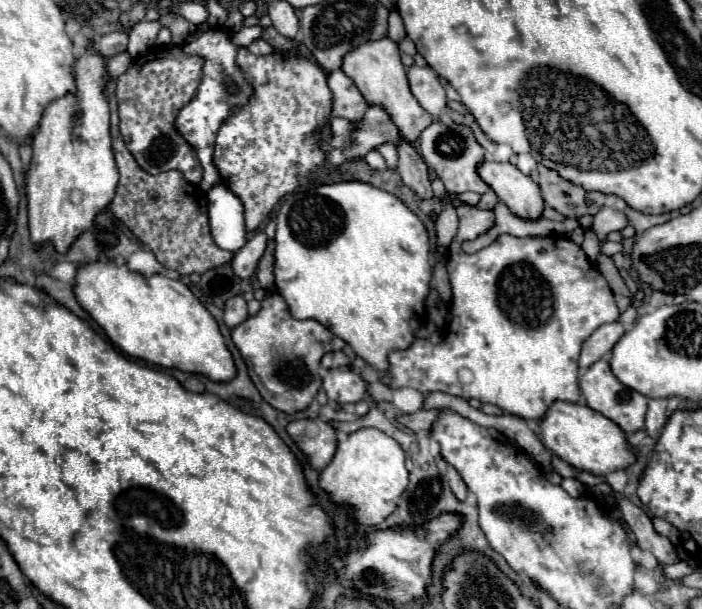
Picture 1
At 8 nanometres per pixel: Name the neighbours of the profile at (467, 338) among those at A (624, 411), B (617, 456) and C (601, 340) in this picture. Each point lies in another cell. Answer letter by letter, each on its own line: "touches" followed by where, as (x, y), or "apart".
A: touches (579, 386)
B: touches (554, 402)
C: touches (588, 338)

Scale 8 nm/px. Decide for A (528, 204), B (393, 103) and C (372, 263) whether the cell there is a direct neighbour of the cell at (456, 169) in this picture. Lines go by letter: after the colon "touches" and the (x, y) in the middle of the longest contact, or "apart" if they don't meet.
A: touches (481, 177)
B: touches (425, 128)
C: apart

